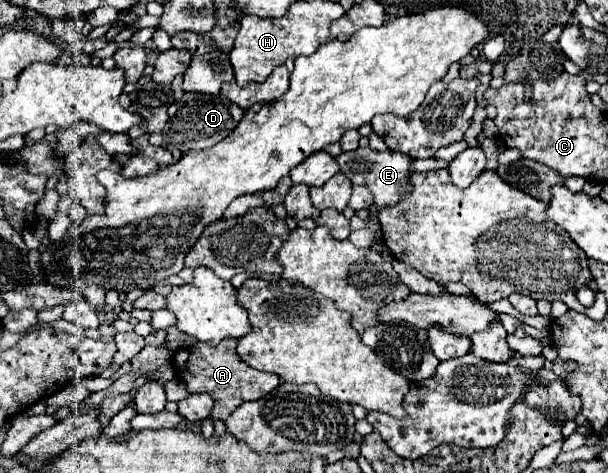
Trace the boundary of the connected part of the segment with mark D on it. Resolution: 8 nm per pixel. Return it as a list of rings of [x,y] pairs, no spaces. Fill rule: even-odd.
[[[184,93],[184,97],[170,107],[170,119],[168,119],[166,127],[160,133],[150,135],[150,143],[164,147],[168,151],[178,149],[178,151],[186,153],[194,147],[194,141],[206,141],[206,139],[222,141],[222,139],[226,139],[236,129],[242,115],[244,115],[244,111],[238,105],[226,101],[220,95]]]

